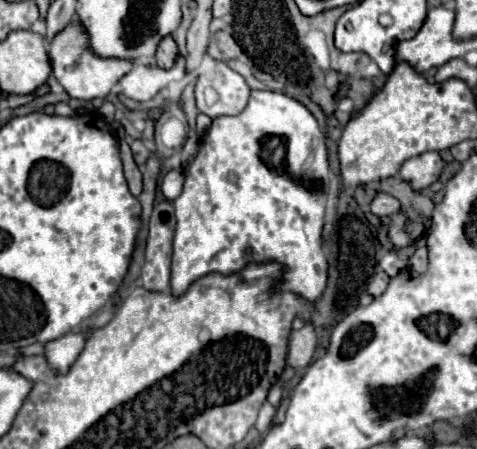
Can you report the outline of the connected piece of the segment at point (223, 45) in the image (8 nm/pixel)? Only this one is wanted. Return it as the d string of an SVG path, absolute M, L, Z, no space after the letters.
M220 30L220 32L212 34L210 44L208 44L208 54L216 60L232 60L232 58L240 56L240 48L228 32Z

